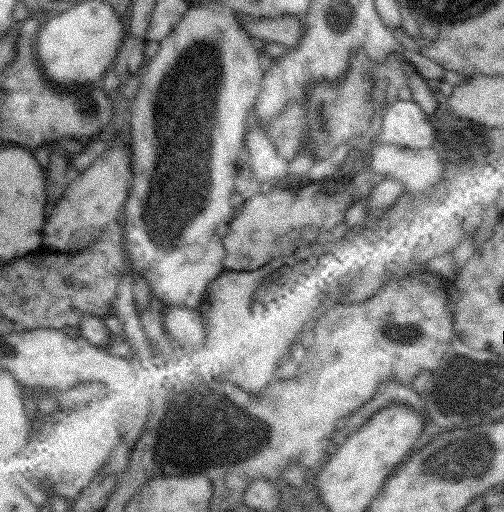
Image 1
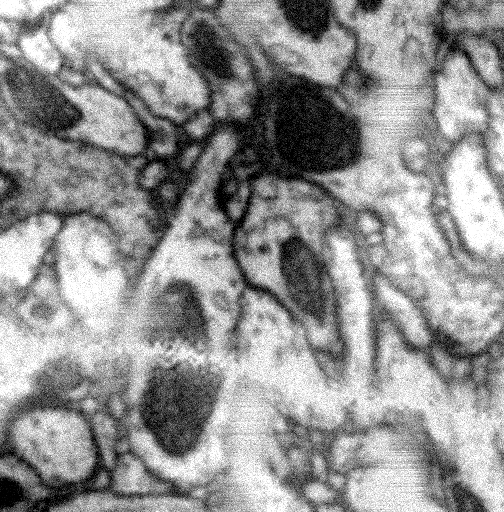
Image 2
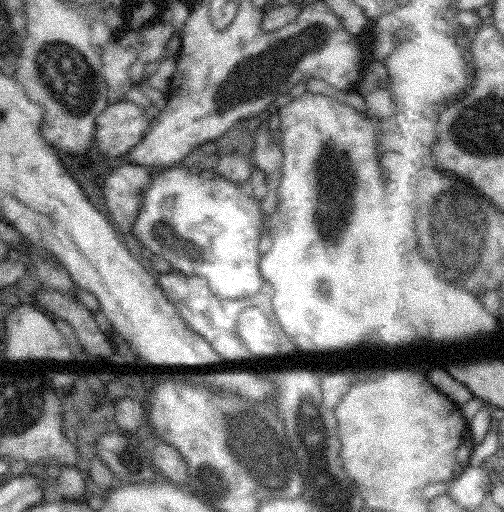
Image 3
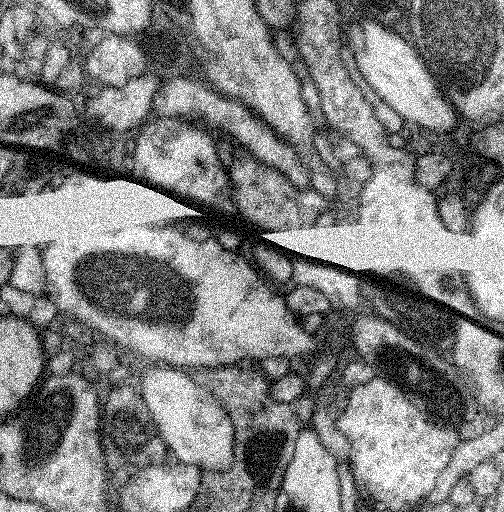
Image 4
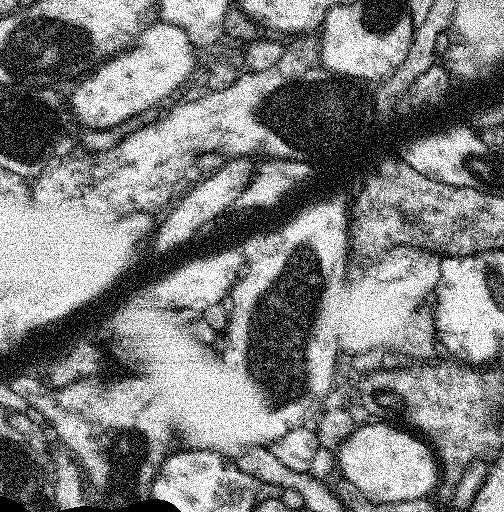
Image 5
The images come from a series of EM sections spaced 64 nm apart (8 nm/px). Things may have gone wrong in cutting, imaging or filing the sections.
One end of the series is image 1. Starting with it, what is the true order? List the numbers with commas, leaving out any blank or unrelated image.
1, 5, 2, 4, 3

